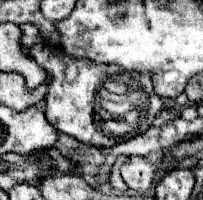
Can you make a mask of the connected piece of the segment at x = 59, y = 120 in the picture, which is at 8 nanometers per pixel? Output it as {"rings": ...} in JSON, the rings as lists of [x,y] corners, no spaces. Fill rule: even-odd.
{"rings":[[[39,43],[33,45],[29,49],[29,56],[42,65],[46,71],[50,71],[52,75],[52,83],[48,87],[48,95],[46,97],[46,119],[64,135],[70,135],[74,139],[78,139],[80,143],[90,143],[96,147],[108,147],[108,137],[104,137],[100,133],[100,129],[96,129],[96,121],[94,121],[94,105],[96,105],[96,89],[100,87],[100,81],[104,81],[104,77],[108,77],[108,73],[116,71],[116,65],[102,65],[102,63],[94,63],[90,59],[70,59],[64,53]],[[74,63],[78,69],[78,75],[68,81],[64,71],[66,65]]]}

